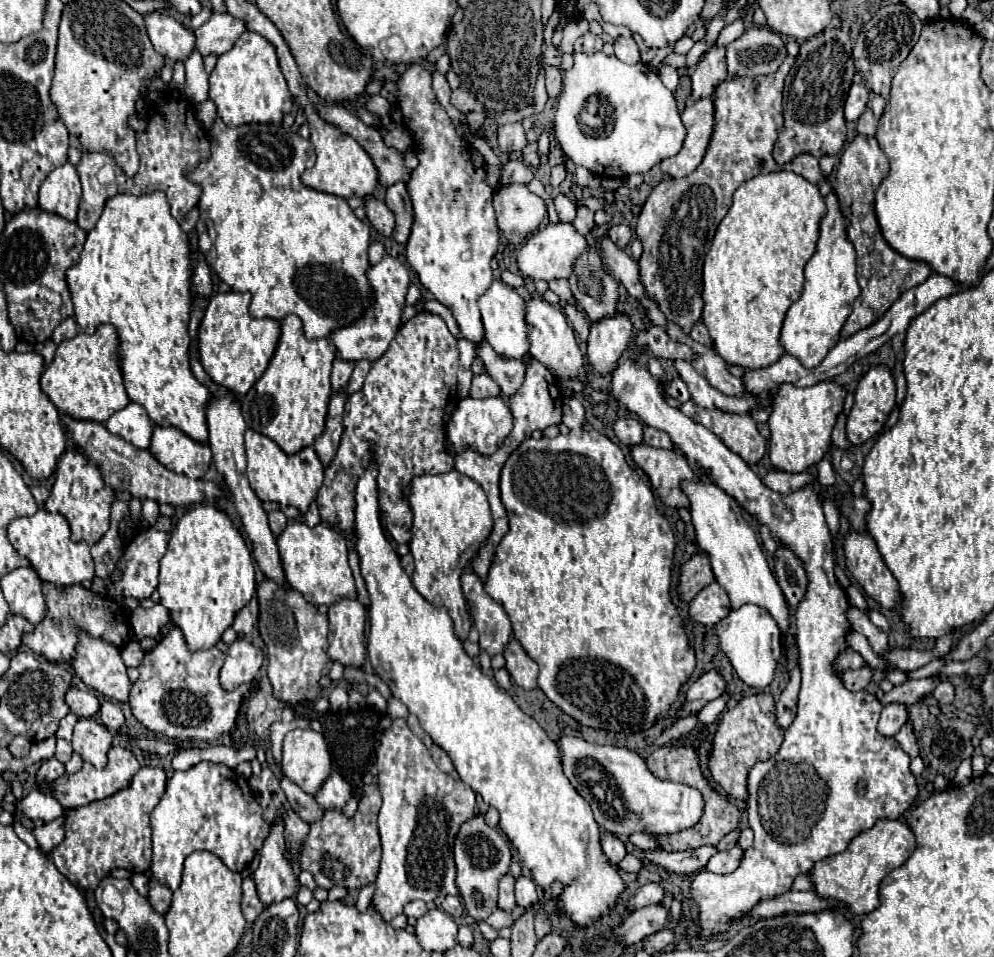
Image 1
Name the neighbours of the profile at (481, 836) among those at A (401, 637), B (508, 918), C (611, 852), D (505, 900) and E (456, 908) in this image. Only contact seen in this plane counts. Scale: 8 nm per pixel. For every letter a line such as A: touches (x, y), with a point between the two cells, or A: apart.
A: touches (503, 834)
B: touches (491, 913)
C: apart
D: touches (497, 889)
E: touches (463, 902)

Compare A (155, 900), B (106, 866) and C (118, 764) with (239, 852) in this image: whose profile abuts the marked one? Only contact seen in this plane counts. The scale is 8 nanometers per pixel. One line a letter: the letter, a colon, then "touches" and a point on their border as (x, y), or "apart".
A: touches (160, 881)
B: touches (150, 824)
C: apart

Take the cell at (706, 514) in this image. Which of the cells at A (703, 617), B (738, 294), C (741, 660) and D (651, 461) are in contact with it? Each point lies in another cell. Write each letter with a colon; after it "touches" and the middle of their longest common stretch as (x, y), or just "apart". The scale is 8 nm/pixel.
A: touches (726, 592)
B: apart
C: touches (768, 611)
D: touches (683, 491)

